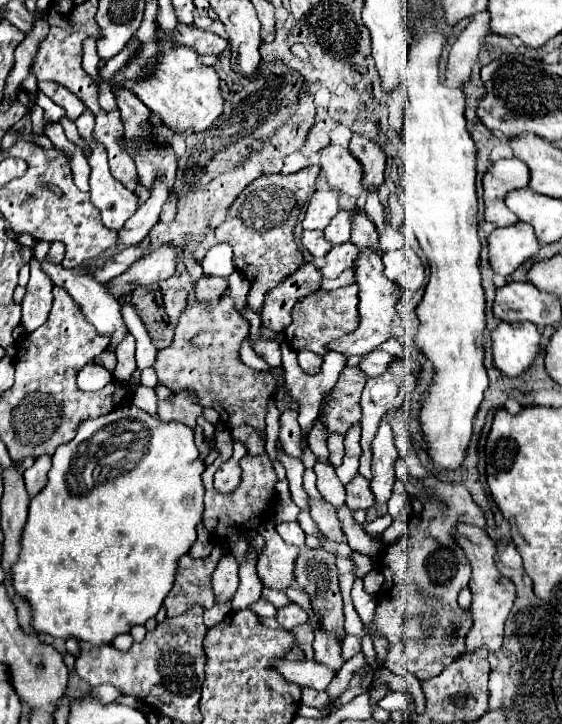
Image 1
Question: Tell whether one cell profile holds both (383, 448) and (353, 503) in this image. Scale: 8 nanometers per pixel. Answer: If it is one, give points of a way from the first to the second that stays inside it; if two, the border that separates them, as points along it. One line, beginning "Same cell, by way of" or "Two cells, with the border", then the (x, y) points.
Two cells, with the border (369, 481), (368, 486), (369, 489), (372, 491), (372, 494), (374, 495), (375, 504)

